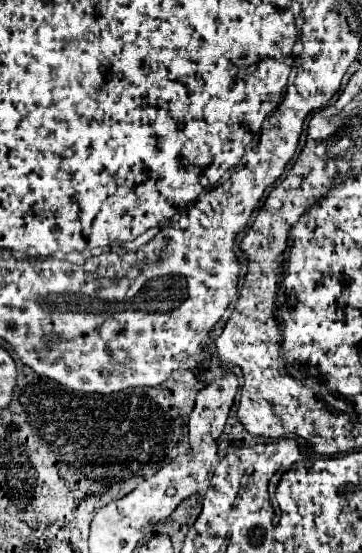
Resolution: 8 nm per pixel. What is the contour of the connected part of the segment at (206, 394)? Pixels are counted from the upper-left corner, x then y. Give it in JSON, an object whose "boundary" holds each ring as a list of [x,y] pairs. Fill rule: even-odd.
{"boundary":[[[229,371],[221,379],[215,379],[197,391],[195,407],[189,419],[189,441],[197,441],[207,435],[217,439],[223,433],[223,425],[237,395],[237,387],[239,379],[233,371]]]}

